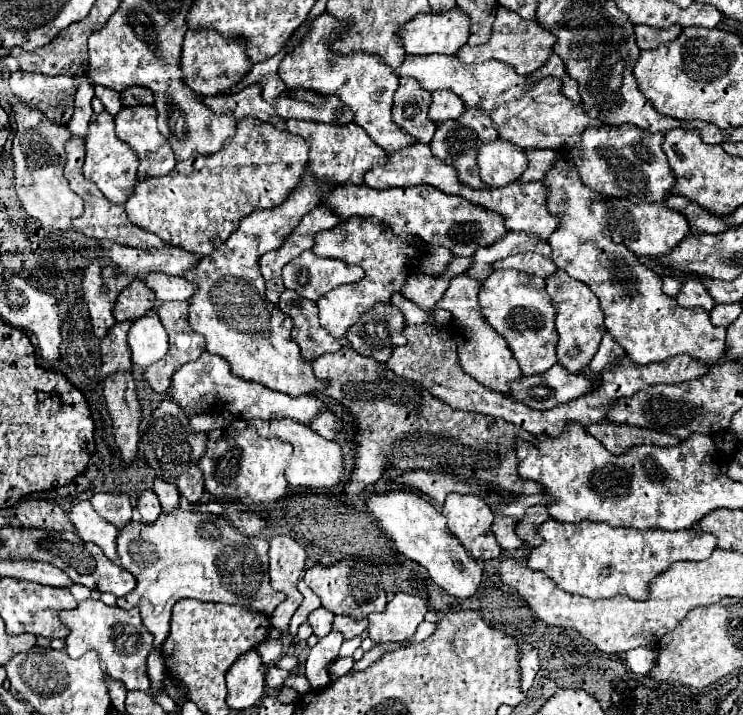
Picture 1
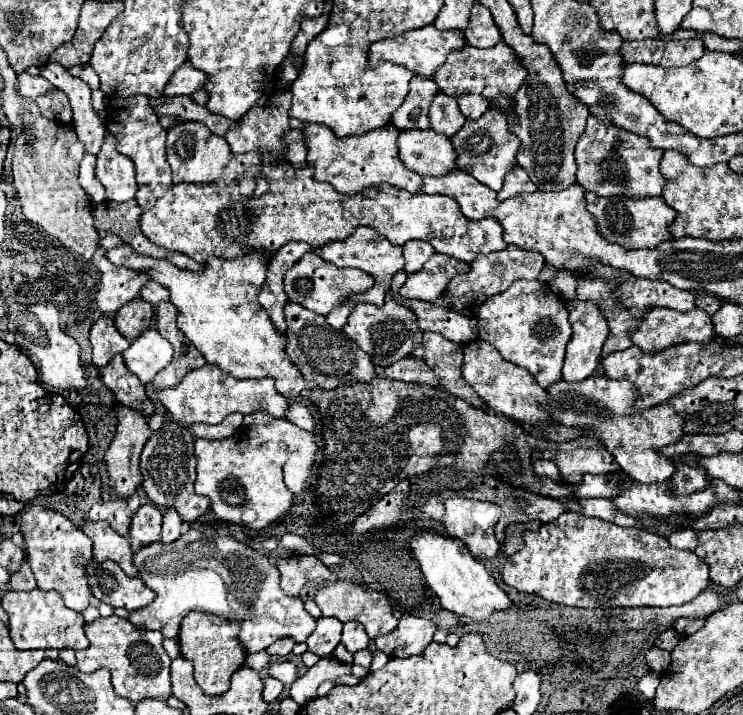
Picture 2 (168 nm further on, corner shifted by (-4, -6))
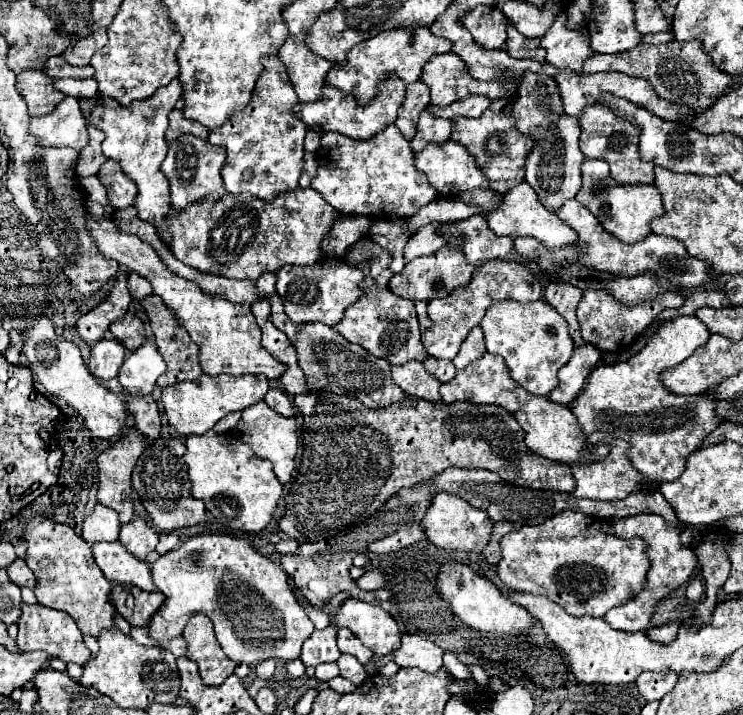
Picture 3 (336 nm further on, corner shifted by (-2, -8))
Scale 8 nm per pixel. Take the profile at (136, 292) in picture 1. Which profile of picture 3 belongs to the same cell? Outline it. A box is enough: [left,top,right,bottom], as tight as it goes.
[109,313,145,351]

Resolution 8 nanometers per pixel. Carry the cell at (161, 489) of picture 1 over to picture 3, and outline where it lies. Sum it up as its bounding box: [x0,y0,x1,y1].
[157,533,179,555]

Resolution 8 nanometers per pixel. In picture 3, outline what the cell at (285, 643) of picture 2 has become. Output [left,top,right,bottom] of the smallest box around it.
[255,659,277,679]

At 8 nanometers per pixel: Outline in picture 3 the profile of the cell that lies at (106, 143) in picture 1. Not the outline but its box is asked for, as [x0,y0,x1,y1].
[97,159,137,209]

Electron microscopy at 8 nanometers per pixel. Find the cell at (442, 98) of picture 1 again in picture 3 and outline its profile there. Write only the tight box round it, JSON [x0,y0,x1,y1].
[411,111,453,153]

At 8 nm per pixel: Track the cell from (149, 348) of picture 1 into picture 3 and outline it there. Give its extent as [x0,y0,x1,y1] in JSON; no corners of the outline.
[119,343,165,395]

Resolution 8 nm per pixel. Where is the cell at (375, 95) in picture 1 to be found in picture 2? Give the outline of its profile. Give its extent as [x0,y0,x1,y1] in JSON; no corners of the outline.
[399,131,455,175]

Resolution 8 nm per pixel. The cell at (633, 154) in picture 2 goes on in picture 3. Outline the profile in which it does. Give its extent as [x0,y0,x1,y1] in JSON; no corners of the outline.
[579,103,653,185]

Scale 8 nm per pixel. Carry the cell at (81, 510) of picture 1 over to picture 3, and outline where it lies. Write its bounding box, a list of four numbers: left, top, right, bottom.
[93,541,157,591]

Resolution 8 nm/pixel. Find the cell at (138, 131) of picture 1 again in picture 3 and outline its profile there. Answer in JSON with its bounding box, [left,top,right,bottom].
[89,81,183,245]

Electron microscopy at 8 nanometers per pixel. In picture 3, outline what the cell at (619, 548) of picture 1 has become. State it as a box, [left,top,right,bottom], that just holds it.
[499,511,649,617]

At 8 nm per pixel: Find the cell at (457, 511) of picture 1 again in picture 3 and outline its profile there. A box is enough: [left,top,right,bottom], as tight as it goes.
[421,491,493,553]

